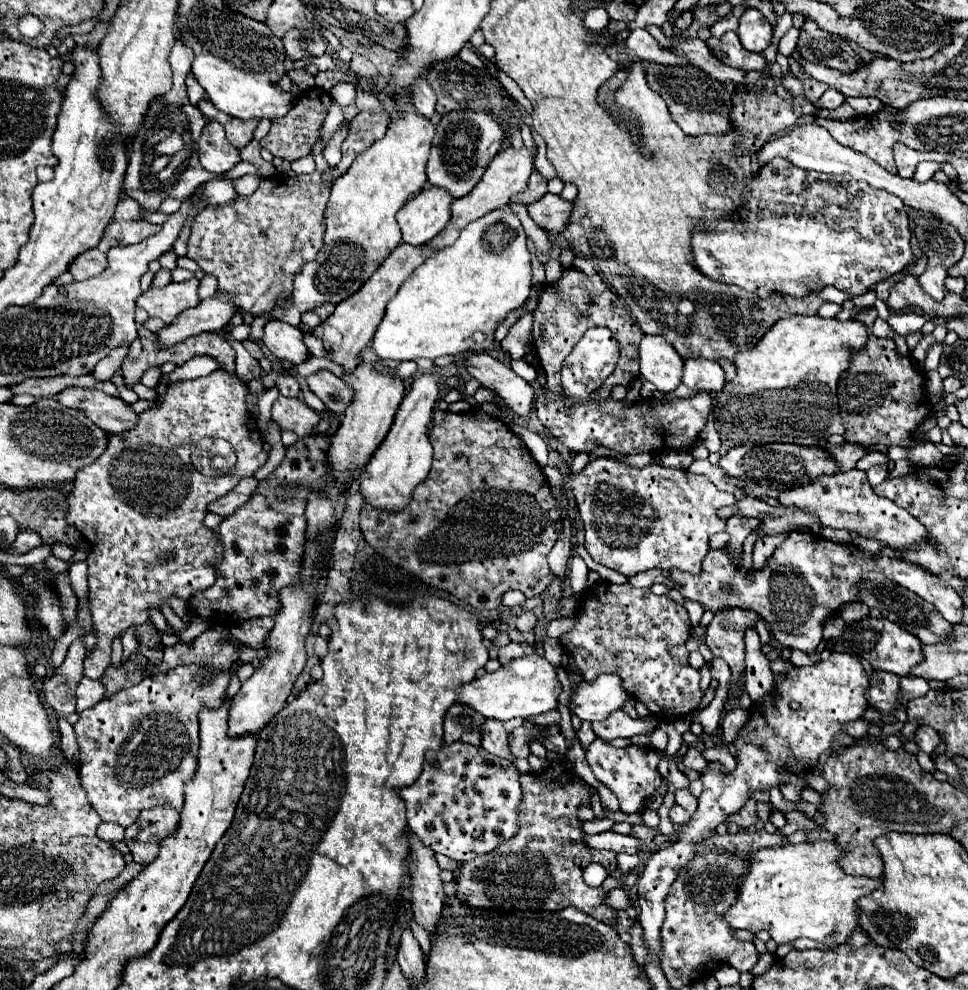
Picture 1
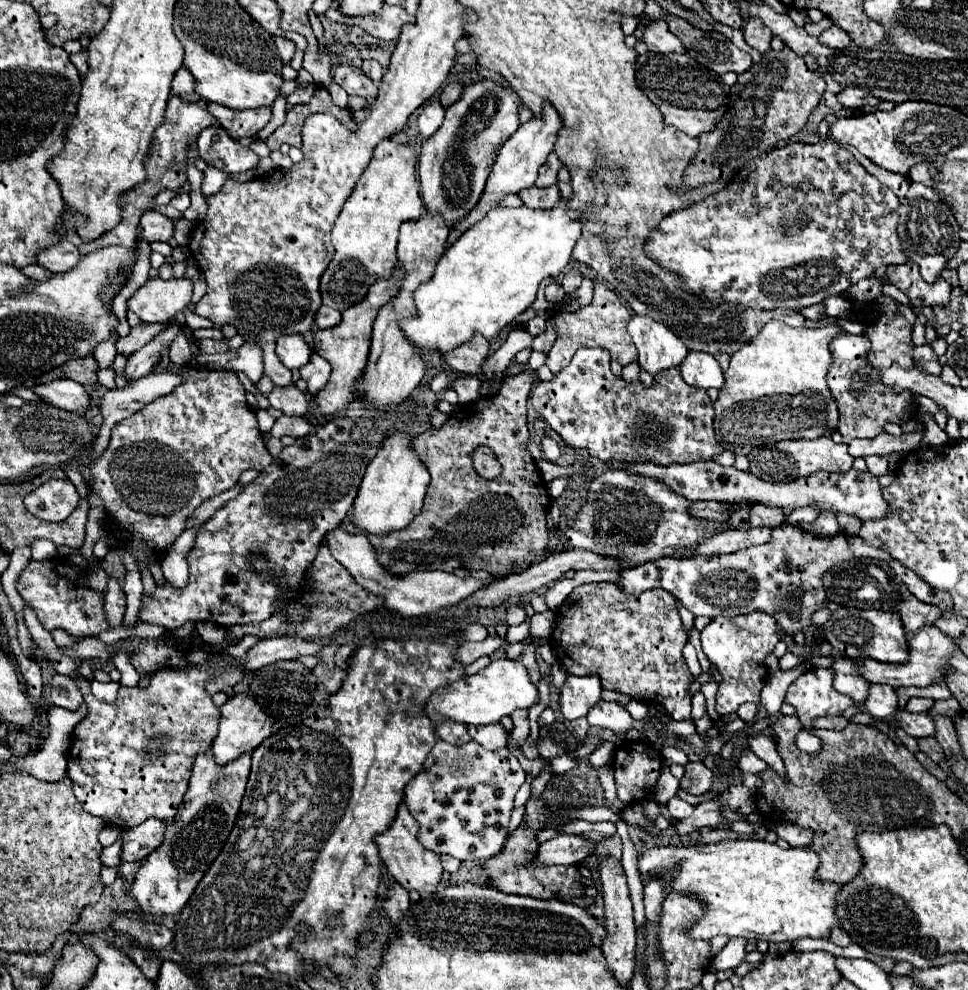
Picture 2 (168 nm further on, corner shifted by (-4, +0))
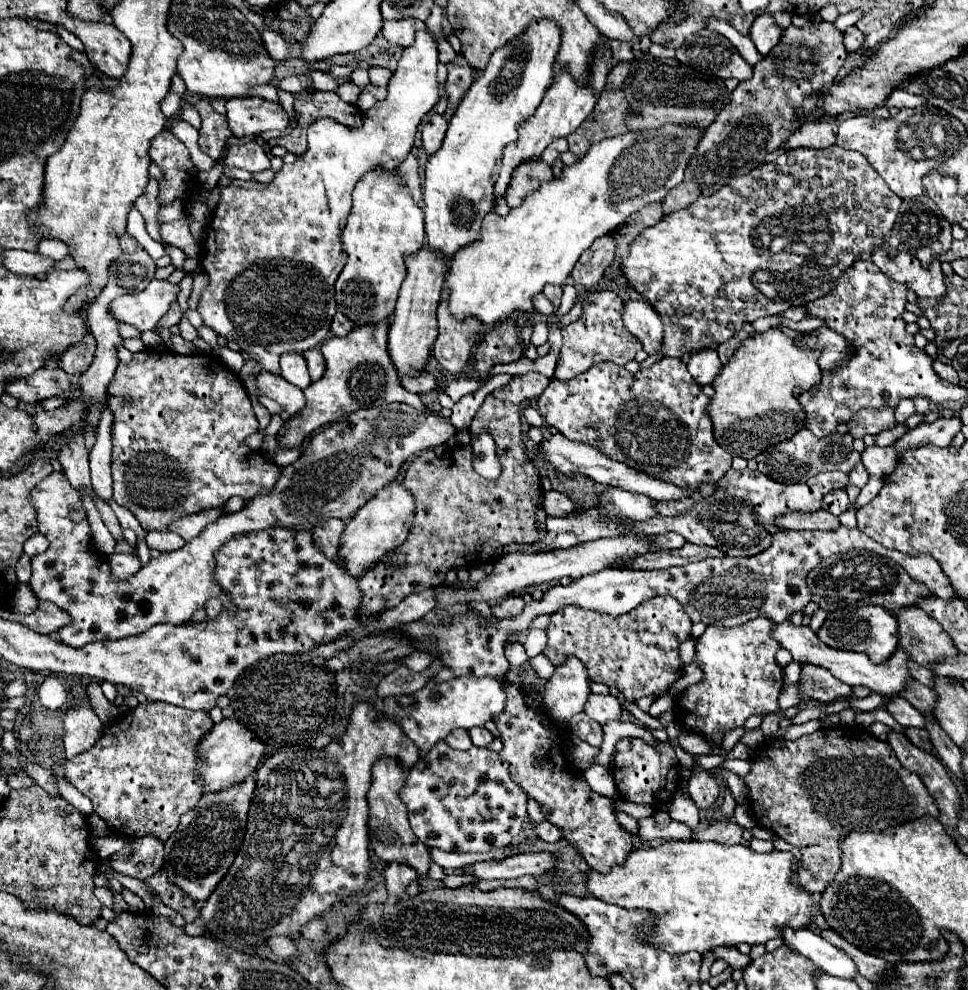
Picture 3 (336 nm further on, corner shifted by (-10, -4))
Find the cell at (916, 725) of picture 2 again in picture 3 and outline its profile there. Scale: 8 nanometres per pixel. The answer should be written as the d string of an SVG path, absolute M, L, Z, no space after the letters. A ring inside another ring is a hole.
M894 695L886 701L884 709L902 725L902 727L924 727L924 717L918 709L914 709L906 699Z

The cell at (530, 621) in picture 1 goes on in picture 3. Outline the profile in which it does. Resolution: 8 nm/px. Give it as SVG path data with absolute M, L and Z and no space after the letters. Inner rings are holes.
M512 595L510 599L504 599L502 603L492 603L490 605L490 609L496 617L514 617L522 611L522 607L524 607L524 601L518 595Z

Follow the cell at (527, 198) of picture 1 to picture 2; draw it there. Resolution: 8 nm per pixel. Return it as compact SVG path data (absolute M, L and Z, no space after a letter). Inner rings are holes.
M550 153L546 163L540 167L540 173L538 173L538 179L536 179L536 187L556 185L556 175L558 175L560 167L562 167L562 163L558 161L558 157L554 153Z

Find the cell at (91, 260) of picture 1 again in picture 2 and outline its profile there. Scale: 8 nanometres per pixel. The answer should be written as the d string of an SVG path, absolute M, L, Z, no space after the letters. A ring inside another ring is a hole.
M60 241L54 247L48 247L38 253L38 265L50 269L52 273L66 273L76 263L80 263L84 255L80 255L80 249L72 245L70 241Z

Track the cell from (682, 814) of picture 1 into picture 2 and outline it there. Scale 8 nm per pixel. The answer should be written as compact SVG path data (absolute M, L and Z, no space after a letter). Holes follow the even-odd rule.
M676 797L676 799L670 799L666 807L668 807L670 815L676 817L676 819L686 819L686 817L690 817L692 811L694 811L694 807L692 807L690 803L686 803L686 801L678 799L678 797Z

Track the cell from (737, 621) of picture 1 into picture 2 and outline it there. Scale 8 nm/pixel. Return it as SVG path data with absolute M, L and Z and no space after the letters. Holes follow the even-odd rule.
M746 613L746 615L736 615L736 617L720 617L720 619L714 619L702 633L700 633L700 639L702 639L702 649L706 653L706 657L710 659L710 663L714 663L722 675L722 683L718 685L718 693L716 693L716 711L718 715L730 715L730 713L736 713L736 709L746 703L746 701L752 701L752 703L760 703L760 689L764 687L766 679L768 679L768 669L764 665L764 657L768 653L772 653L774 645L780 641L780 635L776 639L776 633L778 633L778 625L774 621L772 615L768 613Z

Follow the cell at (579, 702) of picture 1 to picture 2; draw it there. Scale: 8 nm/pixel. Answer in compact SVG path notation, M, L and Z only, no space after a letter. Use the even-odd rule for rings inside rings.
M568 675L560 693L560 709L566 719L586 717L588 711L602 701L602 683L598 675Z

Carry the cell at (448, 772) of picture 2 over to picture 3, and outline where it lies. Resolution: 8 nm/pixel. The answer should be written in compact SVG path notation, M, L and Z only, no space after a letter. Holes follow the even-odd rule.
M438 741L428 755L422 755L410 767L398 795L408 807L414 835L426 847L444 851L490 851L492 847L510 845L518 839L526 819L526 793L510 779L508 763L500 753L486 747L458 751Z

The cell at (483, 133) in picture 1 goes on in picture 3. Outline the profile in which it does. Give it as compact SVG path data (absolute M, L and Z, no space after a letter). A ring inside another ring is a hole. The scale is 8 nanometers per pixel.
M534 19L524 35L514 37L506 47L498 47L490 57L490 63L482 71L482 75L472 83L468 93L462 97L456 113L450 119L446 139L438 153L430 155L426 161L426 177L424 177L424 231L426 243L430 249L440 251L446 261L452 255L478 241L478 231L484 215L494 207L494 183L498 179L498 171L502 167L502 149L518 139L518 123L528 119L536 107L540 105L544 93L552 85L552 67L560 49L560 27L550 19Z

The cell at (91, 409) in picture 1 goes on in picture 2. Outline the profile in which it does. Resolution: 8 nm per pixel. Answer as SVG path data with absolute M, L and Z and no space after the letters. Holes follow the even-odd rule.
M56 379L52 383L34 385L36 395L54 407L86 415L92 409L92 395L72 379Z

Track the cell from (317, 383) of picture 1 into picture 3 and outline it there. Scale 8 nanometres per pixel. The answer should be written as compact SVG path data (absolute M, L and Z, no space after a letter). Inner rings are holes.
M310 349L310 351L304 351L302 353L306 363L308 363L308 371L310 371L310 377L312 381L318 381L322 375L324 375L324 357L320 353L320 349Z

